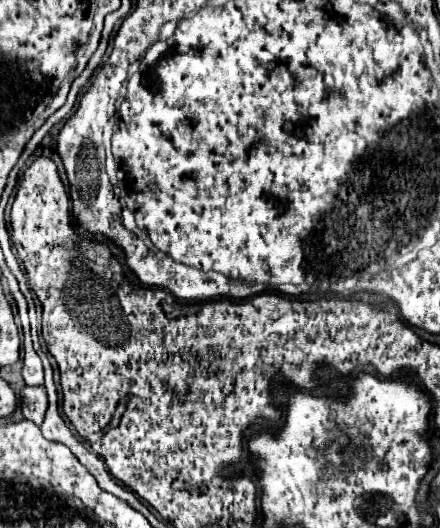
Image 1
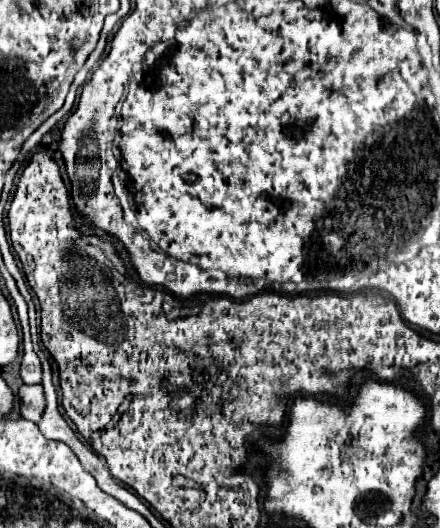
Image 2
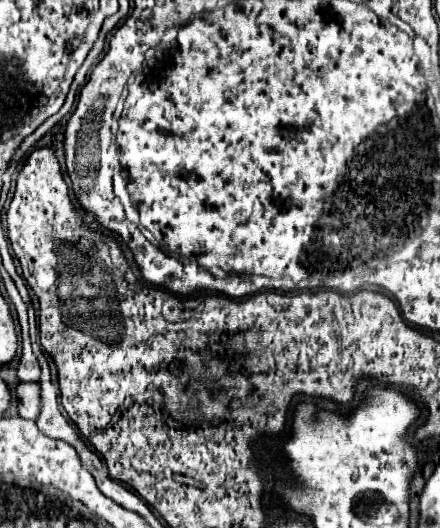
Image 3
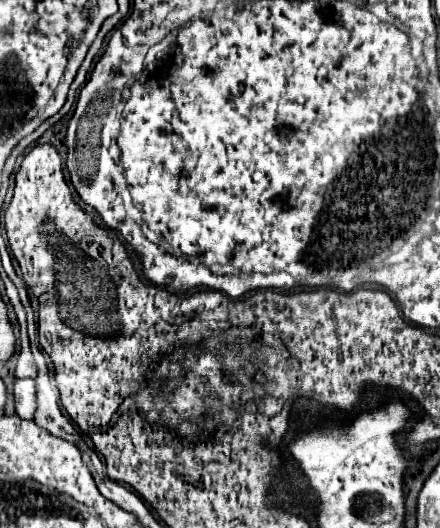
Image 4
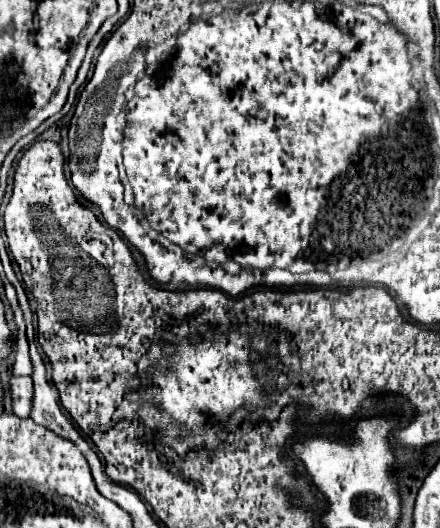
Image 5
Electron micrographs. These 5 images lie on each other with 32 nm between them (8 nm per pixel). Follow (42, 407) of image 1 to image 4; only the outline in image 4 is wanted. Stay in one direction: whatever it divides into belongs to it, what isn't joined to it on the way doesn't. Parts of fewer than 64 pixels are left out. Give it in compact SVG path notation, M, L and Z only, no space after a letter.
M16 380L14 382L14 402L20 418L34 418L36 412L36 382L34 380Z

